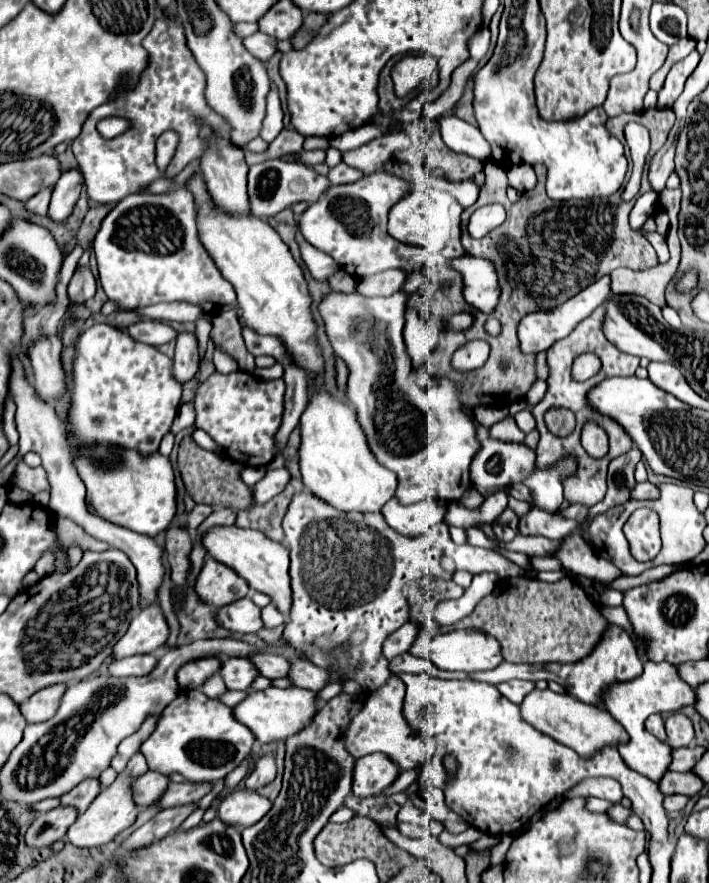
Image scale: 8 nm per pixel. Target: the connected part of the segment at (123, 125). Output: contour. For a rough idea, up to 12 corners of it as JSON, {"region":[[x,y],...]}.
{"region":[[108,117],[98,123],[98,131],[112,139],[130,127],[126,119]]}

